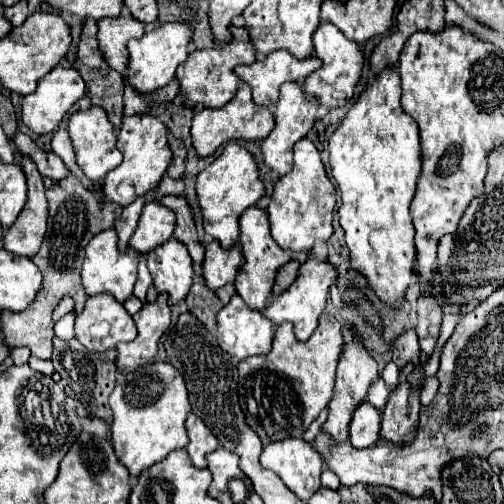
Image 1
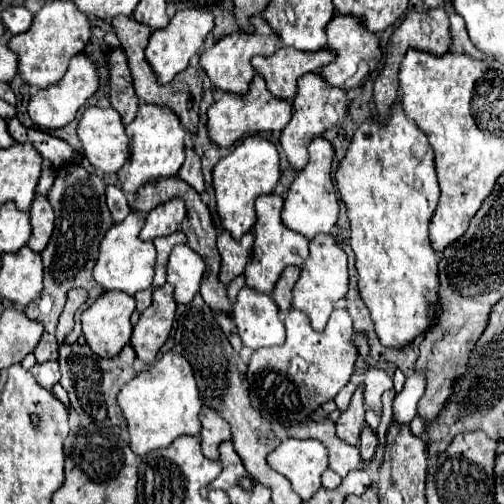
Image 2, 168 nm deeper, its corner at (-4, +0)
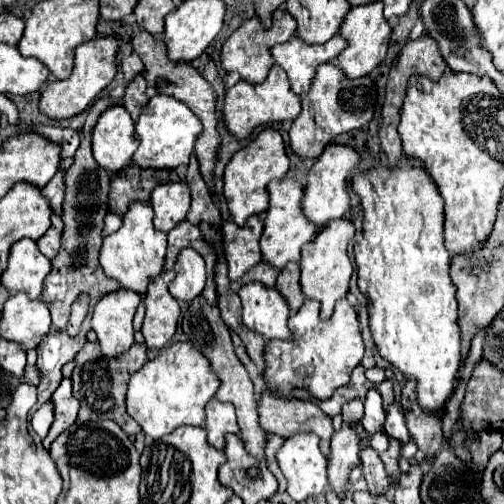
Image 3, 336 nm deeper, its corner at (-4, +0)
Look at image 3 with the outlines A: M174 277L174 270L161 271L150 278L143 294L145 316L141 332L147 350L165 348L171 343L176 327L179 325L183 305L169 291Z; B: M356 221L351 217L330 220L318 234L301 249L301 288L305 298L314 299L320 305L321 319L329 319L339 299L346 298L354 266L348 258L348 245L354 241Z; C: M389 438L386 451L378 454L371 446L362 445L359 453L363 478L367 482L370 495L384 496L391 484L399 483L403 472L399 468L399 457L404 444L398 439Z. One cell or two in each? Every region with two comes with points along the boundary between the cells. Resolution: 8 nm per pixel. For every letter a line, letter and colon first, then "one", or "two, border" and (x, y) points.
A: one
B: one
C: two, border (379, 454), (383, 468), (392, 483)

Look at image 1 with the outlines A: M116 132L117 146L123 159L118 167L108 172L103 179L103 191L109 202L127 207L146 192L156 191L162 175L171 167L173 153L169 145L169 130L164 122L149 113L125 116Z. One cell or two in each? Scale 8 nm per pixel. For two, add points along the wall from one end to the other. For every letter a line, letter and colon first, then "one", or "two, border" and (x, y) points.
A: one

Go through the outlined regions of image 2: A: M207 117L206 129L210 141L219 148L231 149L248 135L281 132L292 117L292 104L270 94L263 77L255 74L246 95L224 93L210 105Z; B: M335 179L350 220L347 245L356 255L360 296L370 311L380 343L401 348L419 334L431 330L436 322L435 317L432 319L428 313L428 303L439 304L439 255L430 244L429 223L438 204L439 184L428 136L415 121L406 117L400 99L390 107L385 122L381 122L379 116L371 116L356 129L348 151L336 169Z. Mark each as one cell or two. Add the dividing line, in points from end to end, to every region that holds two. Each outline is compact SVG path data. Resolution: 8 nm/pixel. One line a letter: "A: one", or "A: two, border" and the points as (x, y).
A: one
B: one

